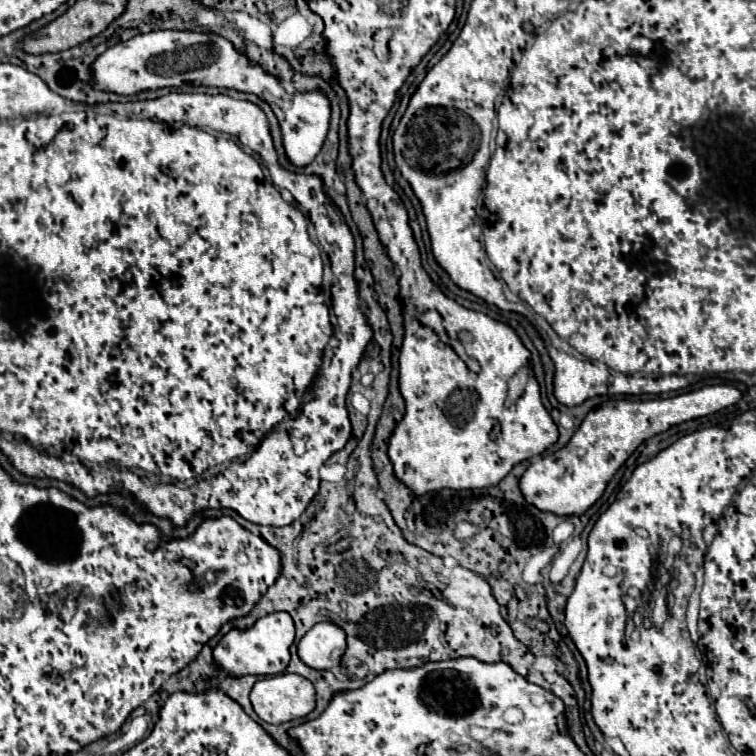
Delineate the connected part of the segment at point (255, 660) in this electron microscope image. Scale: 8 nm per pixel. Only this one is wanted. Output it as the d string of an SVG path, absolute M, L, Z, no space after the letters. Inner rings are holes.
M271 613L259 619L251 629L231 629L213 649L215 661L229 675L277 675L289 665L289 645L295 639L295 625L289 613Z

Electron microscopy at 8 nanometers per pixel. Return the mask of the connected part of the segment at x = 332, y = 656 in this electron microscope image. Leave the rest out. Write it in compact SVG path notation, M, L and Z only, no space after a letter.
M317 623L297 645L299 659L319 671L339 665L345 653L345 633L335 623Z

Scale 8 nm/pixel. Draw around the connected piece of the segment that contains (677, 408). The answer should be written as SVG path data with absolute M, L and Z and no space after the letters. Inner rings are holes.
M707 385L697 391L681 393L667 399L611 399L587 413L581 427L563 449L539 457L529 465L519 481L521 493L525 501L535 505L539 511L555 513L561 517L581 515L603 495L609 479L645 439L663 433L683 421L711 415L737 403L739 399L741 391L733 385Z

